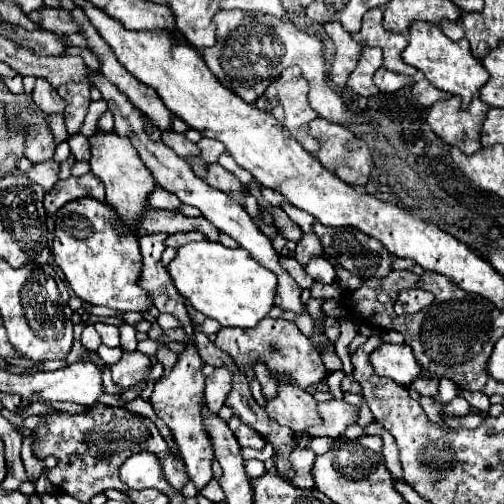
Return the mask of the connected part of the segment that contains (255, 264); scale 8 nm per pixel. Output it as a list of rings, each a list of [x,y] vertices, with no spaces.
[[[209,240],[189,242],[177,250],[167,270],[177,292],[187,298],[195,310],[215,318],[221,326],[253,328],[275,306],[277,276],[245,248],[225,248]]]

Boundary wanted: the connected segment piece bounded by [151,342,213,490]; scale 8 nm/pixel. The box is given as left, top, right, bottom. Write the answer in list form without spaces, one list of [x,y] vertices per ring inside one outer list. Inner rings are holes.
[[[187,342],[187,350],[179,354],[179,360],[173,366],[173,370],[155,384],[155,390],[151,396],[153,410],[171,430],[173,440],[179,448],[179,454],[187,466],[189,480],[197,486],[197,490],[205,488],[209,480],[213,478],[213,472],[211,472],[213,450],[209,450],[209,438],[205,438],[205,430],[201,430],[201,400],[205,392],[205,376],[201,374],[201,366],[203,362],[197,354],[197,348],[193,346],[193,342]]]

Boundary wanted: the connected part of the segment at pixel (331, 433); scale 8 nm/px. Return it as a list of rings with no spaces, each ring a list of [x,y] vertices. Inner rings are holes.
[[[345,400],[321,402],[319,410],[321,410],[323,424],[313,426],[313,430],[309,430],[309,434],[313,434],[313,436],[329,436],[329,438],[343,436],[345,428],[355,424],[359,418],[359,408]]]

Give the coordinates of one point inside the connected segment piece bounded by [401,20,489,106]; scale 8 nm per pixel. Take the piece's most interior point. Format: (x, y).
(450, 66)

